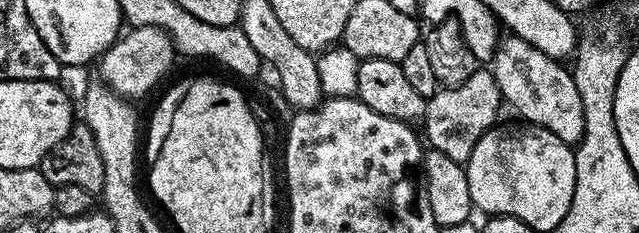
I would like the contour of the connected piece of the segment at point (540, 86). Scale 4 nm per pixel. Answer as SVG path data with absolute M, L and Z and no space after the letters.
M508 34L501 39L496 57L490 62L490 70L496 76L500 95L521 112L529 125L558 134L562 142L570 146L579 144L584 136L584 107L578 98L578 86L574 86L571 71L559 60L551 60L542 50L522 42L522 38Z

